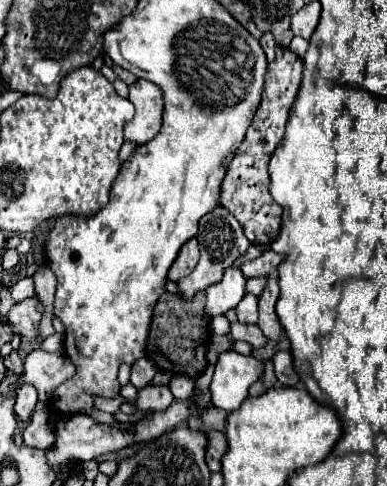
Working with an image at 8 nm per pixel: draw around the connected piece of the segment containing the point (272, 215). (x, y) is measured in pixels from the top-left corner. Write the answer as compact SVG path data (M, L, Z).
M276 47L276 59L268 63L268 69L266 69L266 83L264 83L260 107L256 109L252 125L248 127L242 145L234 153L234 159L228 165L226 177L220 187L222 189L220 205L226 207L234 217L238 217L244 229L244 235L248 237L250 243L256 243L256 245L270 245L274 241L274 235L278 235L278 229L280 229L282 207L272 199L268 189L270 185L268 161L270 161L270 153L276 149L278 141L284 137L288 113L302 83L302 67L304 63L294 51L286 47Z

